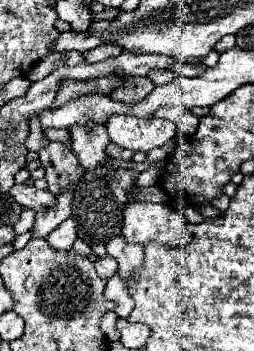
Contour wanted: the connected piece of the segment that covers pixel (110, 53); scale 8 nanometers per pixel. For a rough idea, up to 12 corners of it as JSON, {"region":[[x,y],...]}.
{"region":[[98,46],[84,54],[88,64],[120,54],[120,46]]}

